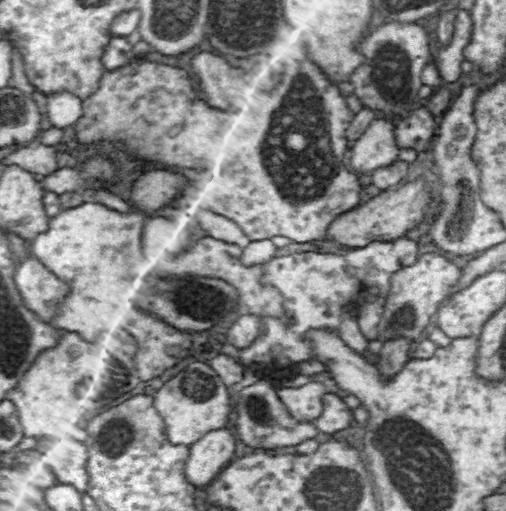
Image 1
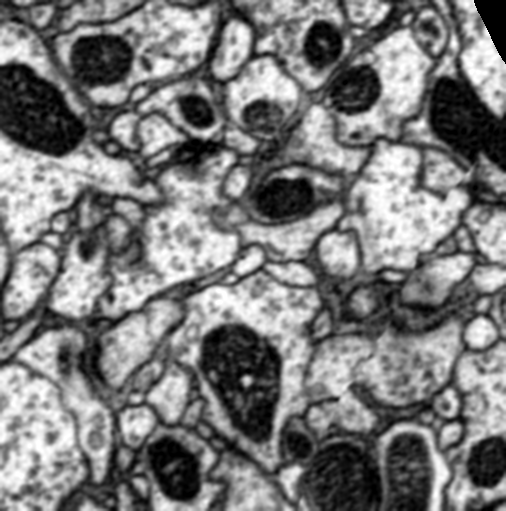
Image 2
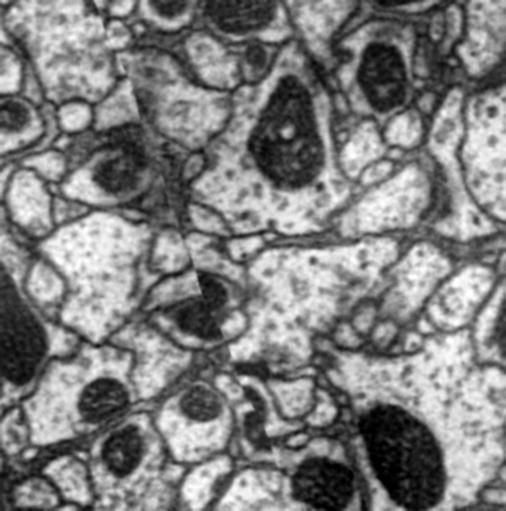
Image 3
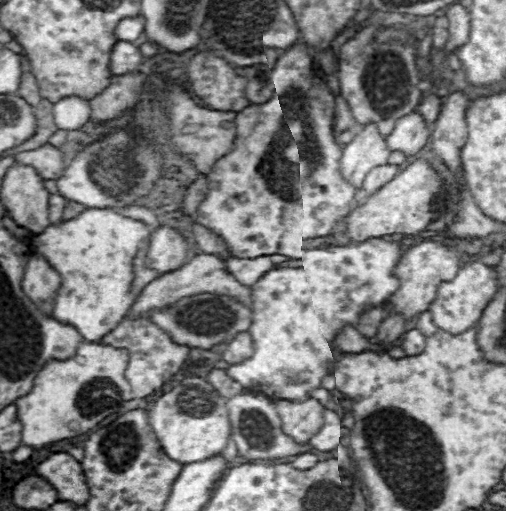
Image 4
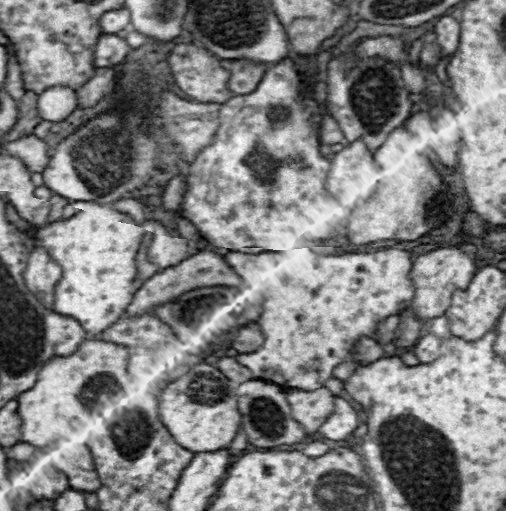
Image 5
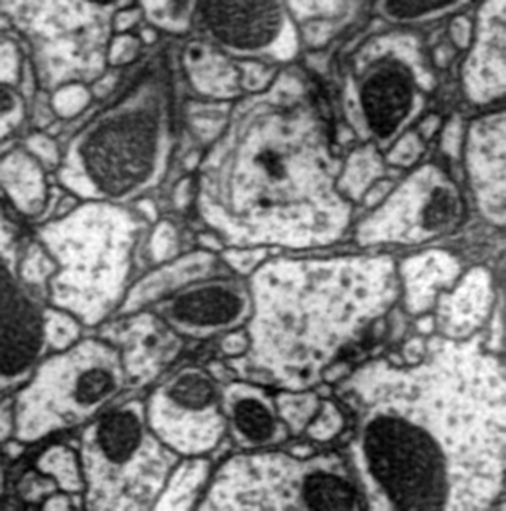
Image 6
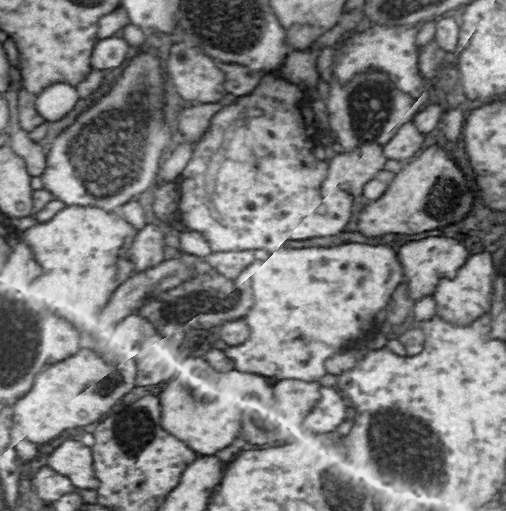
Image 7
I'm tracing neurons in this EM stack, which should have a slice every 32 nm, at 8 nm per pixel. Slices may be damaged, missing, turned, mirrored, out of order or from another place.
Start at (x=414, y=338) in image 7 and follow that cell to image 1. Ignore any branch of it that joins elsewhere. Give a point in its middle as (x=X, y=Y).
(x=426, y=350)

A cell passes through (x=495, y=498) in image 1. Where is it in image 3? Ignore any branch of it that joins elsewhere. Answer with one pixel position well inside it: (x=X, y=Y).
(x=497, y=497)

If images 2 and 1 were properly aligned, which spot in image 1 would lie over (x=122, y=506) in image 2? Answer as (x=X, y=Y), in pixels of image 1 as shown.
(x=454, y=60)

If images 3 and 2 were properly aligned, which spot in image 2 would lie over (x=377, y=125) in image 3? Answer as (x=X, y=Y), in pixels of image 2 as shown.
(x=164, y=417)

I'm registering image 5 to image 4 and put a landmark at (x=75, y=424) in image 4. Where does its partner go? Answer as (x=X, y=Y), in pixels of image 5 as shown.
(x=79, y=421)

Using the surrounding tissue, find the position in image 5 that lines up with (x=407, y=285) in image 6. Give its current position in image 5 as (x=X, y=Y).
(x=420, y=283)

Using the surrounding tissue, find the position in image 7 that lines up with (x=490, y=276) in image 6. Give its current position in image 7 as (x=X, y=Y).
(x=491, y=266)

